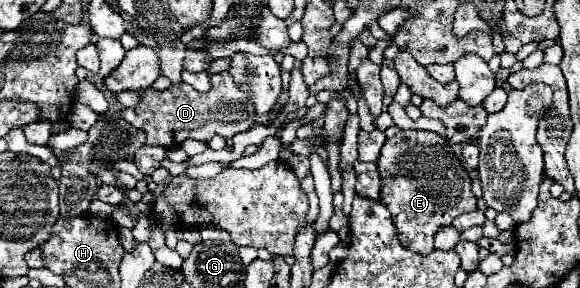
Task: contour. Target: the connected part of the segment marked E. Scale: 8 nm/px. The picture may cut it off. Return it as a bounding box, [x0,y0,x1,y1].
[377,130,477,254]

